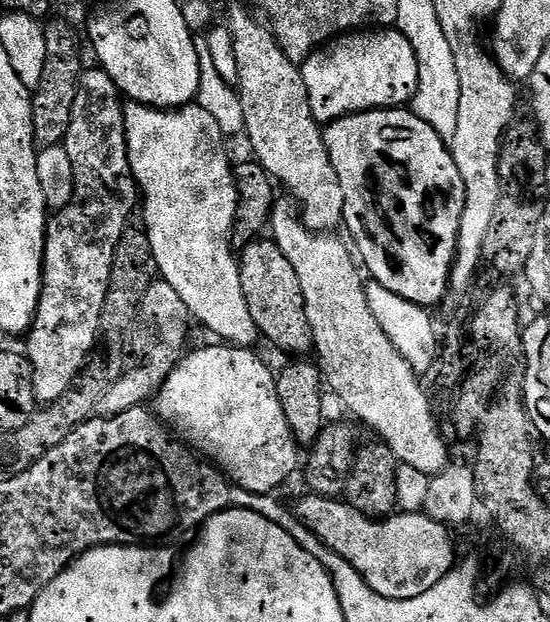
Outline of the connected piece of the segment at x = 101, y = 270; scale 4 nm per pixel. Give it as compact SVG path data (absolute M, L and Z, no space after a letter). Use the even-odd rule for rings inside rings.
M100 68L94 70L86 69L81 75L81 79L77 81L77 95L75 96L75 104L71 112L71 124L67 128L67 136L63 143L67 156L71 156L71 168L75 172L75 188L73 189L73 199L67 204L67 208L56 211L48 219L47 233L45 236L45 266L41 270L41 295L39 296L39 304L37 311L33 317L33 325L27 331L27 339L29 338L29 350L27 349L27 357L29 363L33 366L33 384L35 386L35 396L38 403L48 404L59 400L59 396L63 396L63 392L67 392L67 388L71 388L71 384L81 375L81 371L85 369L90 361L89 353L94 353L95 347L99 342L98 330L100 328L100 312L105 303L105 297L109 291L109 277L111 276L111 268L113 267L113 257L117 251L117 245L121 237L125 235L127 227L130 225L129 217L133 214L133 209L139 206L139 187L131 172L131 164L129 163L129 149L127 148L127 136L125 135L125 107L123 105L122 95L117 89L115 80L111 80L111 76L107 76L107 72Z

